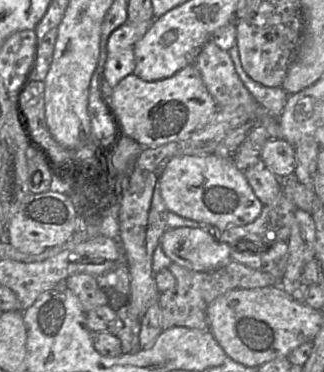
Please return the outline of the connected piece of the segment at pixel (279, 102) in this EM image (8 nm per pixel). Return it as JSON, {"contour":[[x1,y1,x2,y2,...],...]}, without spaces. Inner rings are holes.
{"contour":[[236,44,228,52,236,73,251,95,268,110,269,114,279,118,287,103,289,94,282,87,266,87,252,80,243,70]]}

